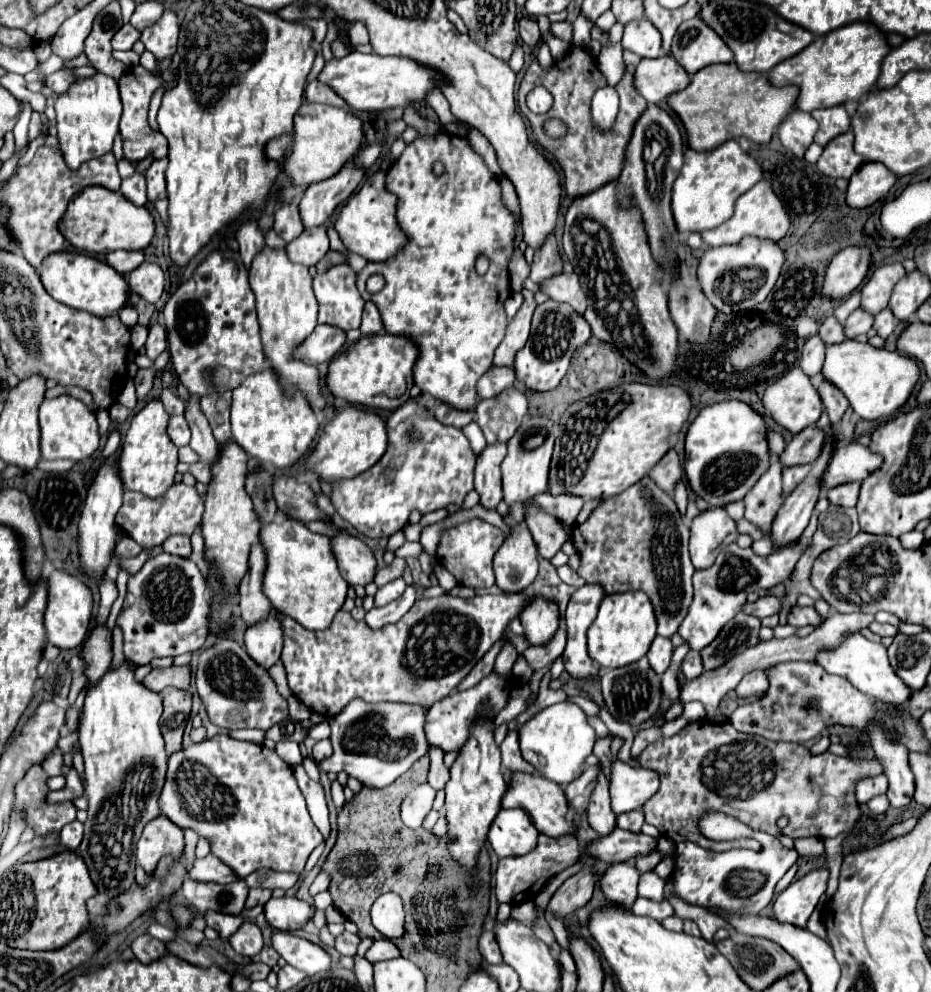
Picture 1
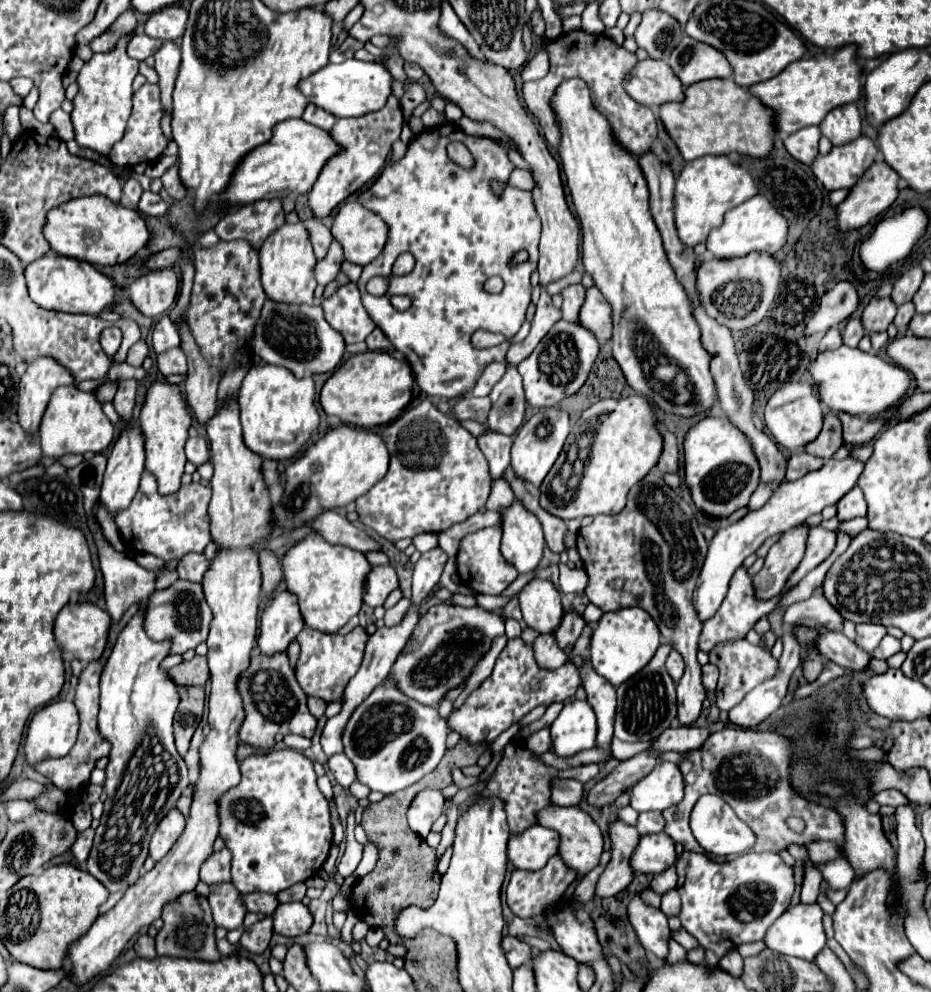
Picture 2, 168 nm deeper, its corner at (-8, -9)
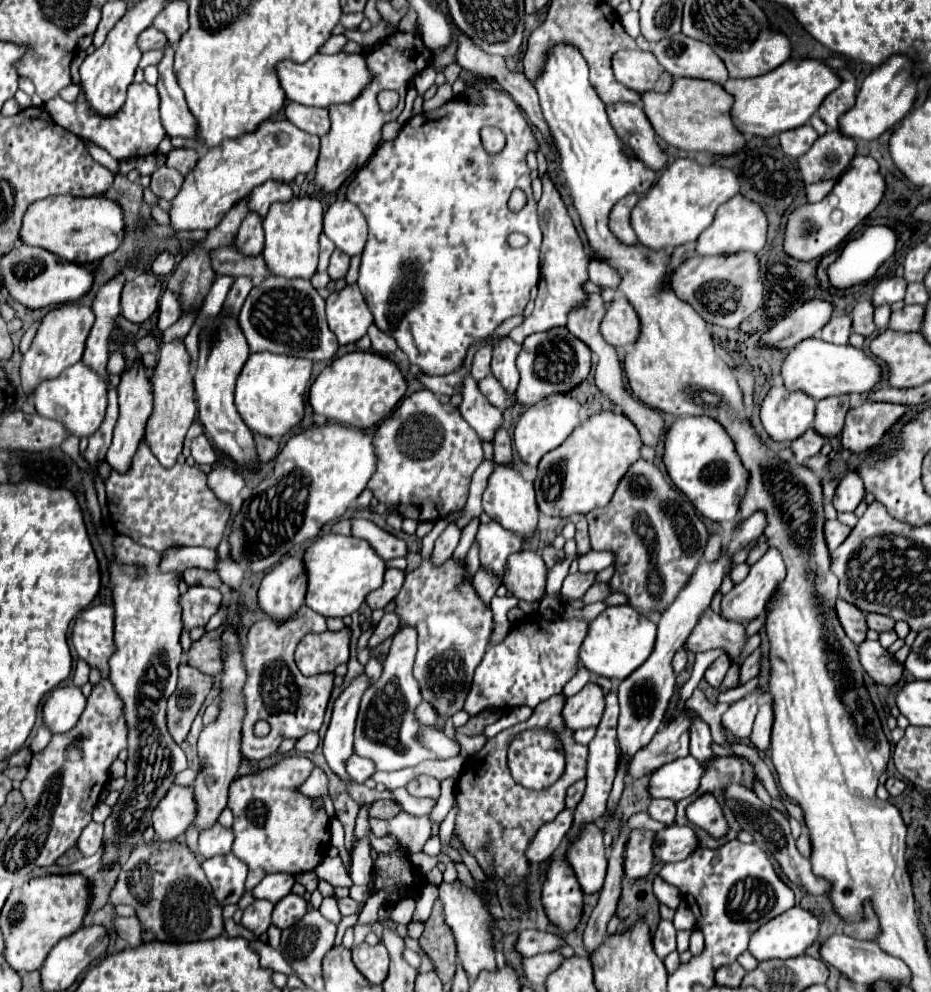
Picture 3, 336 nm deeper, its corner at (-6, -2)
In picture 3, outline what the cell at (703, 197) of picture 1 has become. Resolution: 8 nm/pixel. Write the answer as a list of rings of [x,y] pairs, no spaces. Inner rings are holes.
[[[678,158],[666,170],[662,170],[650,192],[634,206],[630,224],[638,236],[638,242],[652,250],[676,248],[694,242],[702,230],[706,230],[716,214],[716,208],[736,196],[740,190],[738,178],[732,170],[710,164],[702,166],[692,158]]]

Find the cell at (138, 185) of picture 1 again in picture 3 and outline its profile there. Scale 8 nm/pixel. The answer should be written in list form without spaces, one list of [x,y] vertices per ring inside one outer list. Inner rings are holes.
[[[162,166],[158,168],[154,174],[152,174],[152,182],[150,182],[150,190],[156,194],[156,196],[162,196],[166,200],[172,200],[180,186],[184,182],[184,176],[178,174],[174,168],[168,168],[168,166]]]

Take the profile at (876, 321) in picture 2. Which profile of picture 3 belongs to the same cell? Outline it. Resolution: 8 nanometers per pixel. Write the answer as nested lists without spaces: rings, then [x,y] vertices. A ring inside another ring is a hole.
[[[886,278],[882,280],[876,290],[874,290],[874,296],[872,296],[872,302],[874,306],[882,306],[882,304],[894,304],[898,300],[904,298],[904,292],[906,292],[906,280],[904,278]]]

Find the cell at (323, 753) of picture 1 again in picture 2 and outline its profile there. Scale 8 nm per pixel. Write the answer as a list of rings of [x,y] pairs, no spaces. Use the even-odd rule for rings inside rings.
[[[336,753],[328,759],[328,769],[342,787],[350,787],[354,781],[354,765],[344,753]]]

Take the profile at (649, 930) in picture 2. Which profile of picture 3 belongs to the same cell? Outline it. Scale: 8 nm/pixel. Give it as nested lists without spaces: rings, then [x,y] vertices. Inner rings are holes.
[[[660,920],[658,930],[654,934],[654,950],[664,960],[670,952],[676,950],[676,928],[668,920]]]

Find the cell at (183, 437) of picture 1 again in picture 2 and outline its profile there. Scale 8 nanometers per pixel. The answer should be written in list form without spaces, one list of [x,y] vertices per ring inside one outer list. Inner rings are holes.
[[[202,435],[190,437],[186,441],[186,457],[188,461],[192,461],[194,465],[202,465],[204,461],[208,461],[208,441]]]

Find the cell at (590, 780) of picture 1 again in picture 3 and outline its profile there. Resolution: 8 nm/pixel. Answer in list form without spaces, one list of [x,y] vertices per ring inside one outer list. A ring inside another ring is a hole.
[[[682,712],[682,714],[680,714],[676,720],[672,720],[666,728],[660,728],[658,734],[652,738],[652,742],[634,756],[634,760],[632,760],[630,766],[628,766],[628,776],[640,778],[640,776],[644,776],[644,774],[654,772],[654,770],[660,768],[662,764],[668,764],[668,762],[672,762],[672,760],[676,760],[676,758],[688,756],[688,754],[690,754],[690,750],[688,750],[688,744],[690,744],[690,716],[696,716],[696,714],[686,714],[686,712]]]

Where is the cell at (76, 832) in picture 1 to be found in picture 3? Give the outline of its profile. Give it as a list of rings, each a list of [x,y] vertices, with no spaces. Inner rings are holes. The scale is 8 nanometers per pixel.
[[[90,822],[84,828],[84,832],[82,832],[80,840],[78,840],[78,848],[80,848],[80,852],[84,856],[92,856],[92,854],[96,854],[100,850],[102,832],[104,832],[104,824],[98,824],[98,822]]]

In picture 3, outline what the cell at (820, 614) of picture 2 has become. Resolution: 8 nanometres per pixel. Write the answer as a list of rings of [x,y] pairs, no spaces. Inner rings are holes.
[[[838,598],[836,612],[838,612],[838,618],[840,618],[844,630],[846,630],[846,636],[854,644],[862,644],[862,640],[866,640],[866,632],[868,632],[866,616],[862,614],[862,610],[854,608],[854,604],[848,604],[846,600]]]

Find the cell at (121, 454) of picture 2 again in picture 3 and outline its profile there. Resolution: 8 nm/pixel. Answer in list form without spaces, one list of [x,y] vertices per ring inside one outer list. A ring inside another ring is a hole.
[[[134,362],[132,368],[124,370],[120,386],[118,386],[118,400],[120,400],[120,416],[118,416],[118,422],[114,428],[114,438],[108,448],[106,460],[114,470],[126,472],[130,468],[132,456],[138,450],[138,442],[144,436],[144,428],[146,428],[148,416],[152,412],[152,384],[150,384],[150,378],[148,378],[142,362]]]

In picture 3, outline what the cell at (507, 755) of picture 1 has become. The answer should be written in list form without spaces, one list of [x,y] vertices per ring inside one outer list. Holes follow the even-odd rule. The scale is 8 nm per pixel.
[[[580,780],[580,782],[576,782],[576,784],[572,784],[572,786],[568,788],[568,794],[566,794],[566,808],[568,808],[568,810],[574,810],[576,804],[582,800],[582,796],[584,796],[584,786],[586,786],[586,782]]]

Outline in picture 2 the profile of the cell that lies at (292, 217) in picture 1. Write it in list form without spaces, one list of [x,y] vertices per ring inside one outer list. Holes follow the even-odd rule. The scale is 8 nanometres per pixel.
[[[304,219],[302,223],[308,229],[310,243],[312,243],[312,249],[314,249],[316,259],[322,259],[326,255],[326,251],[328,251],[330,241],[332,241],[330,229],[322,221],[318,221],[318,219]]]

